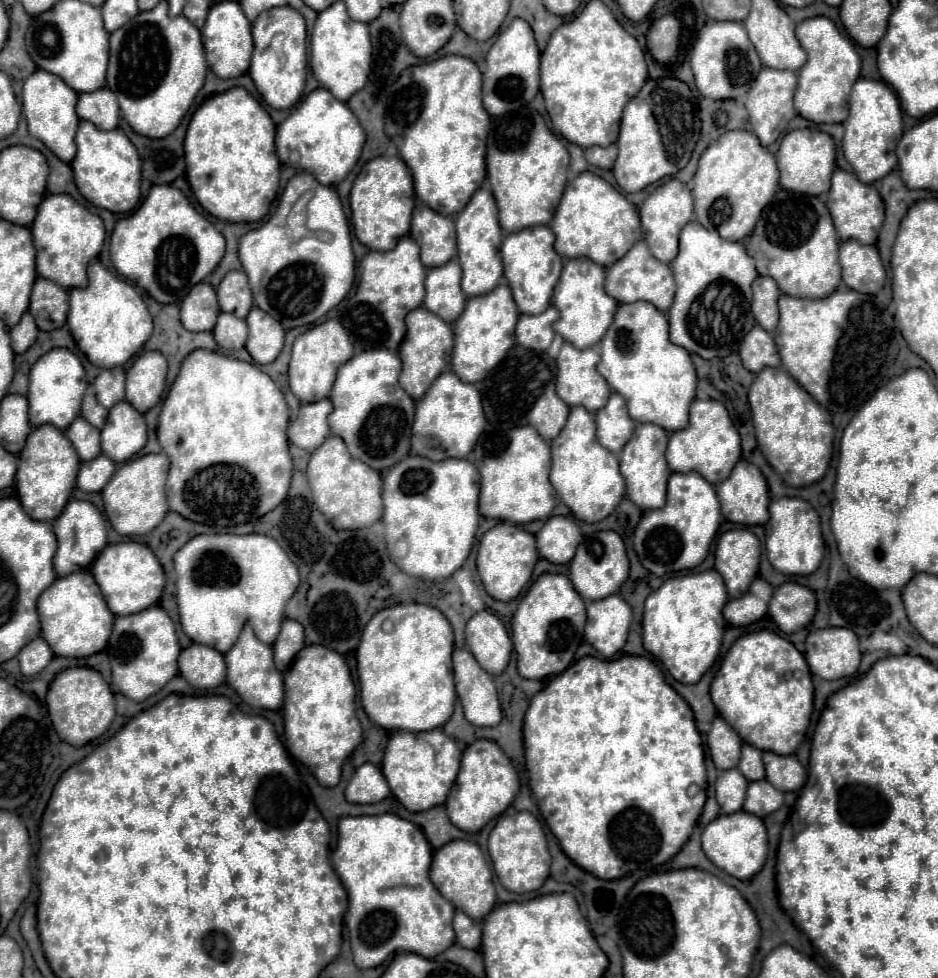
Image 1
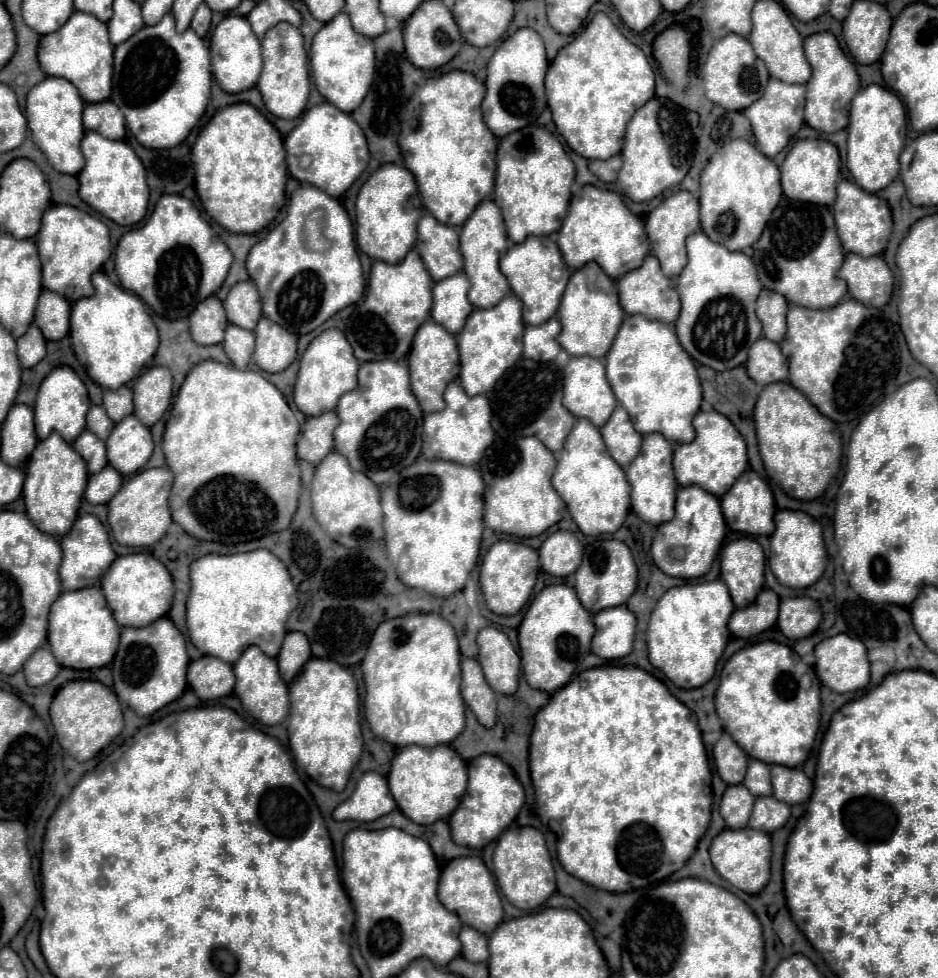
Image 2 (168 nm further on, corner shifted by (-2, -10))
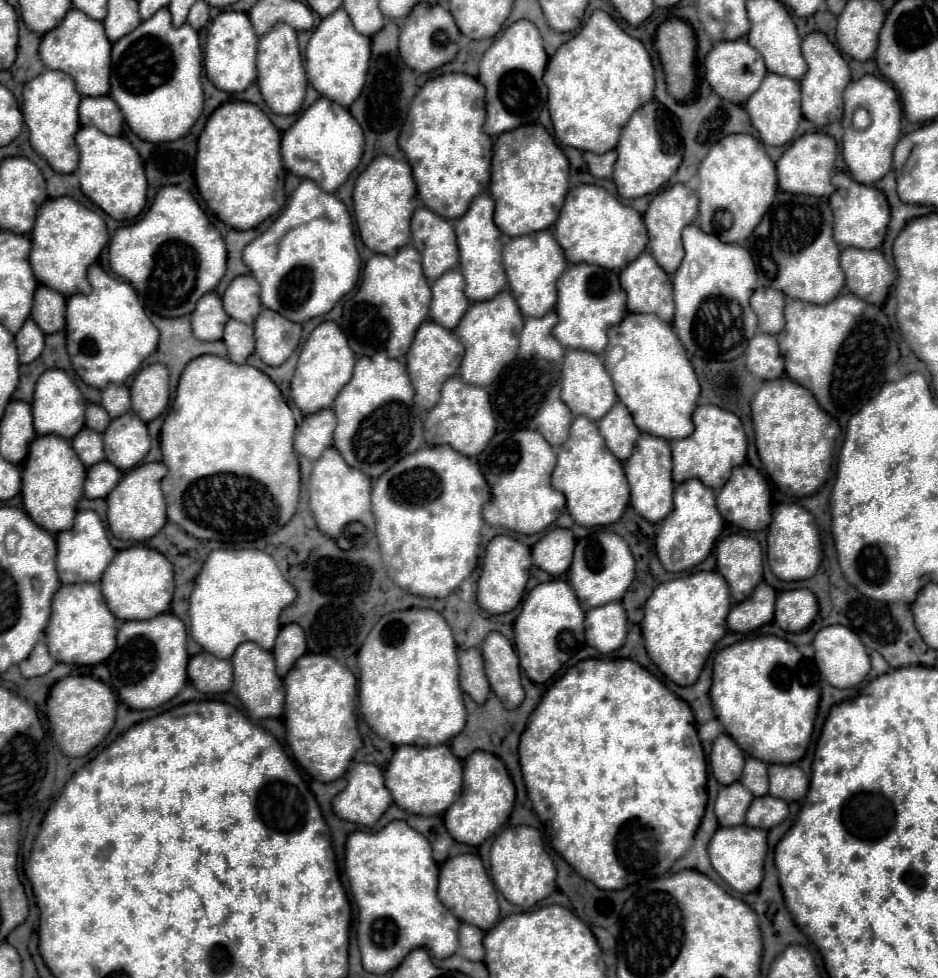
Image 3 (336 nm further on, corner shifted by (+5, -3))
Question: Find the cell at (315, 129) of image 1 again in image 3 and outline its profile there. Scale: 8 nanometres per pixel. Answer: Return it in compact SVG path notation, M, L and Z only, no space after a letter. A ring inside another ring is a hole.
M319 98L299 116L299 120L287 132L283 132L281 154L283 164L289 172L313 180L325 192L335 192L361 160L363 130L347 108L333 104L333 100L329 98Z

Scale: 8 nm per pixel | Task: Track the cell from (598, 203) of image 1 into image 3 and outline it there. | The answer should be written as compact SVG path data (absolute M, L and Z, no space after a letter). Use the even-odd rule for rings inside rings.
M581 184L569 190L561 216L555 222L555 238L569 262L587 262L609 270L625 268L647 246L647 230L641 214L621 204L605 188L593 184Z

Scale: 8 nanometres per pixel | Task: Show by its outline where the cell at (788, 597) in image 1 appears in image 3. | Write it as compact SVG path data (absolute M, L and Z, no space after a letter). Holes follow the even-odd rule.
M799 588L779 594L775 608L775 622L785 632L805 630L817 616L817 598L813 592Z

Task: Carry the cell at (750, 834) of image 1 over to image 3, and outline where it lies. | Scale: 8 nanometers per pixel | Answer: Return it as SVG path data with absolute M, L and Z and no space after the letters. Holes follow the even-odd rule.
M749 826L719 828L709 842L709 858L717 874L737 892L755 892L763 880L763 862L767 854L767 832Z

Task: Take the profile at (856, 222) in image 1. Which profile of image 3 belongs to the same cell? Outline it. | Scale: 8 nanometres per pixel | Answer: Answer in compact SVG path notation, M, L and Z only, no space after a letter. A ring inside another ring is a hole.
M843 172L833 176L833 186L835 186L835 192L829 198L829 204L835 214L833 236L837 244L845 248L853 246L853 248L865 248L865 250L879 248L885 240L887 222L889 222L889 204L885 194L875 186L857 184L849 174L843 174Z

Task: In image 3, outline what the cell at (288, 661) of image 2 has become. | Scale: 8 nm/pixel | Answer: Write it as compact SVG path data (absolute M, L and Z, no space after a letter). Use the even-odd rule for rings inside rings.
M287 624L281 628L277 636L277 644L273 648L275 664L277 664L277 674L285 676L293 662L307 652L307 642L305 642L305 632L297 624Z

